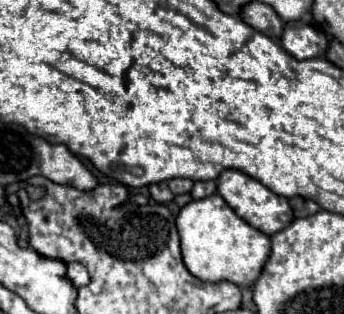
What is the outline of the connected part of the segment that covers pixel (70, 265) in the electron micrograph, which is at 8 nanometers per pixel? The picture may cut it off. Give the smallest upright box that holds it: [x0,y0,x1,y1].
[67,262,89,286]

